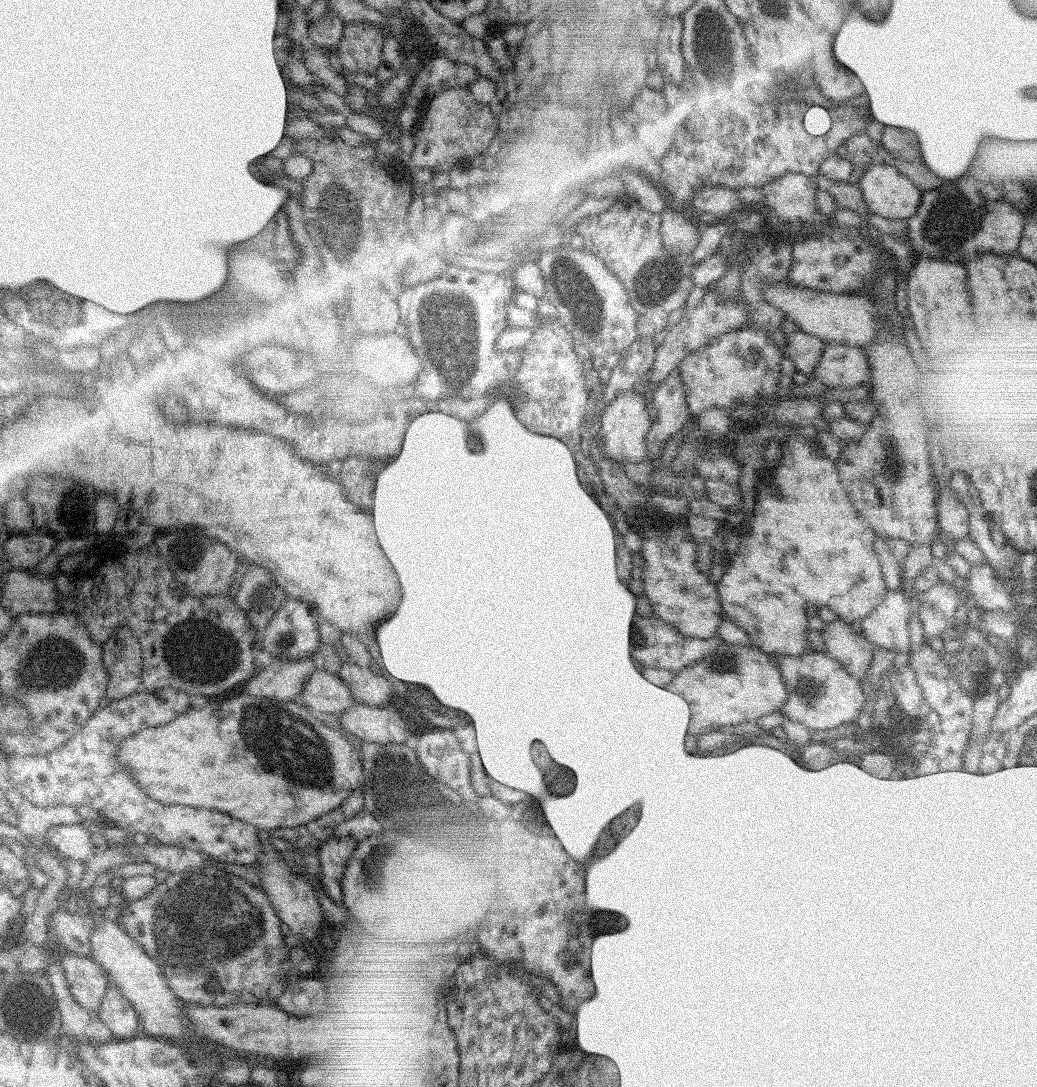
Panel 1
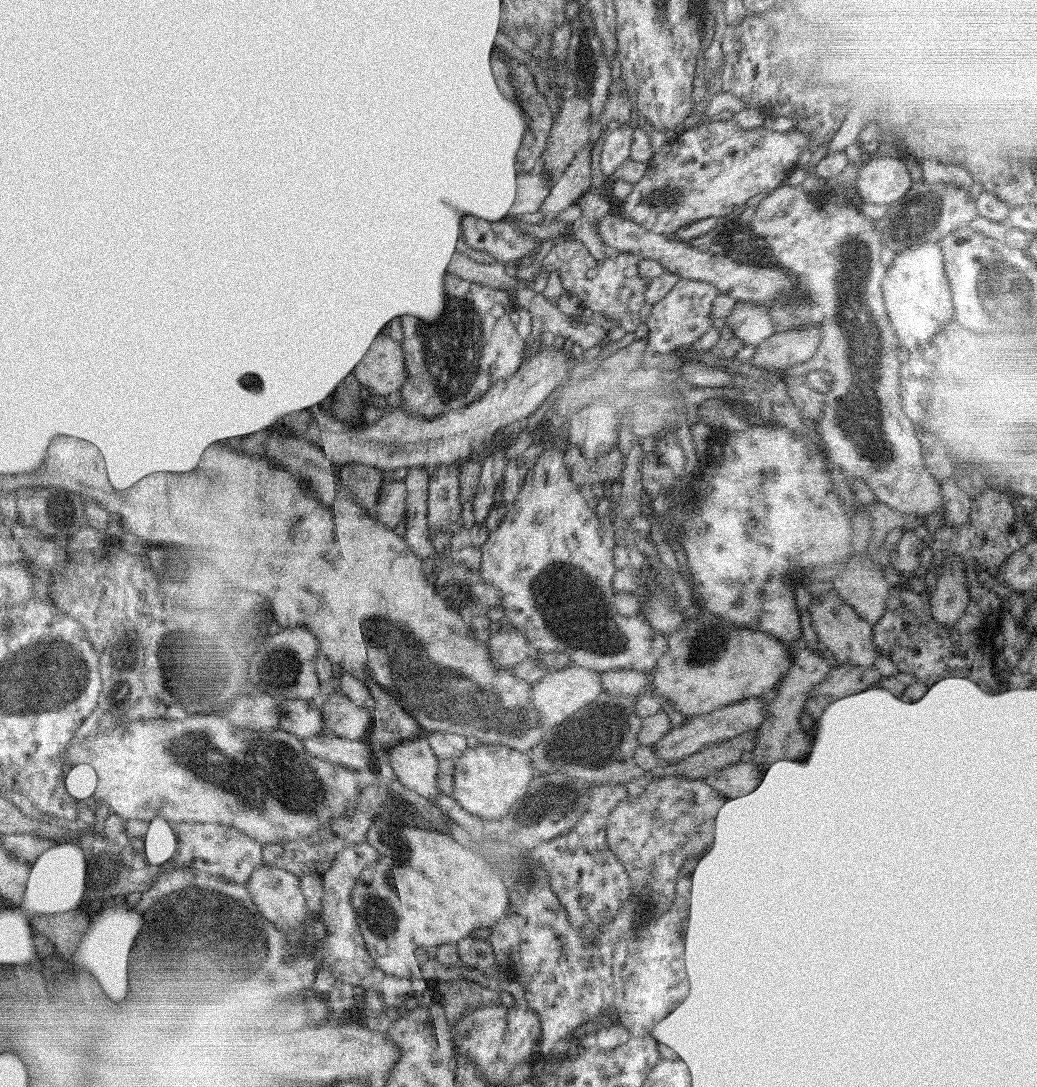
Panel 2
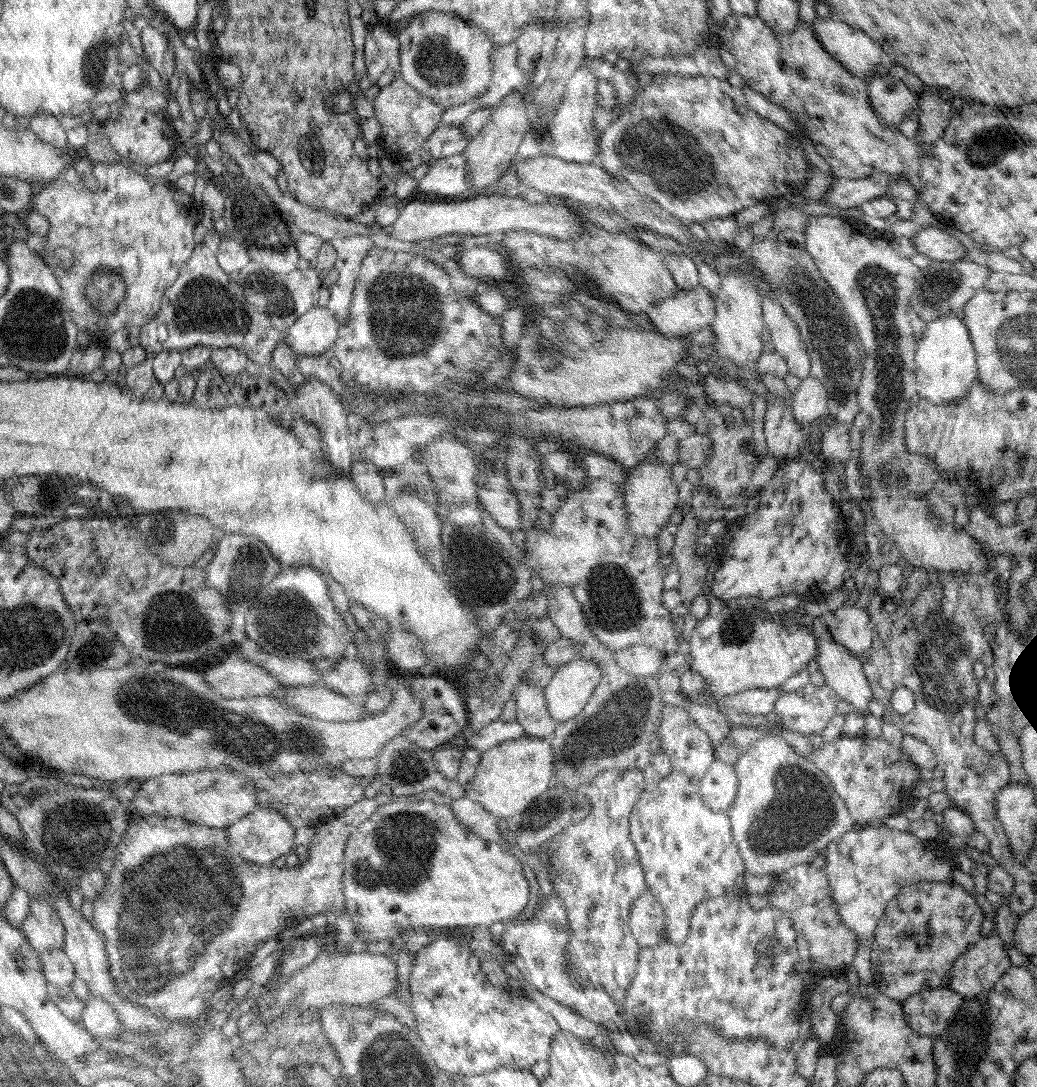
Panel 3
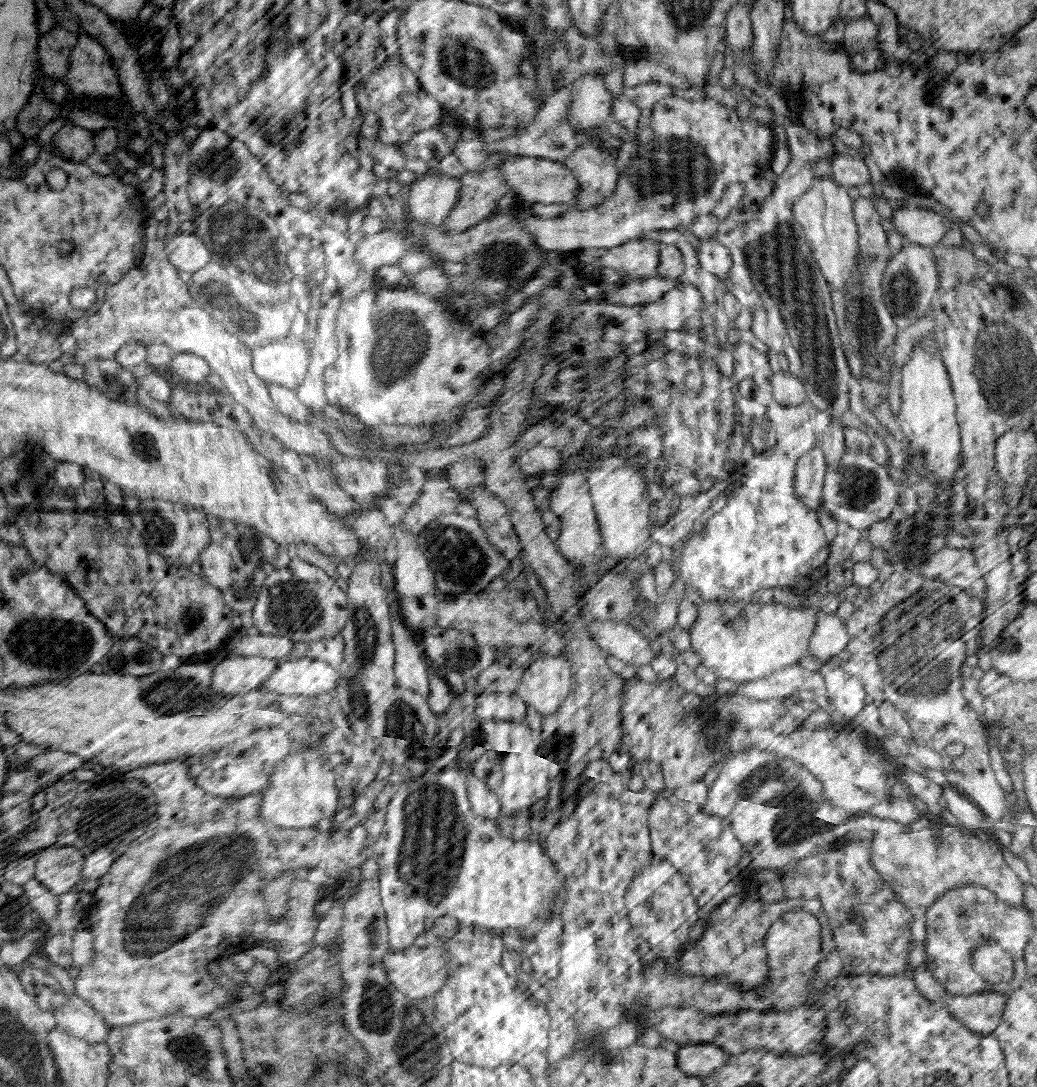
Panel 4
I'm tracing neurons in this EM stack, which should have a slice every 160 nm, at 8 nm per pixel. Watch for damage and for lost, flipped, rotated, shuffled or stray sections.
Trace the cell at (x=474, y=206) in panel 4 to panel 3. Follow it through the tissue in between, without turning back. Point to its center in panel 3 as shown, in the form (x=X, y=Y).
(x=492, y=148)

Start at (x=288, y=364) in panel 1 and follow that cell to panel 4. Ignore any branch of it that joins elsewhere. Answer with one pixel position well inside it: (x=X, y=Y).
(x=190, y=366)

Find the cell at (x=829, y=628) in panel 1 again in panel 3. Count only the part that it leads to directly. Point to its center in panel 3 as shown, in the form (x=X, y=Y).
(x=843, y=670)

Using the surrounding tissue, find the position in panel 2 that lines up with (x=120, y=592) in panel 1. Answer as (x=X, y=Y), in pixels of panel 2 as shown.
(x=120, y=601)

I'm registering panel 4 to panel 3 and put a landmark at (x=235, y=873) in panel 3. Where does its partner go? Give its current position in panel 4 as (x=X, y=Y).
(x=267, y=852)

